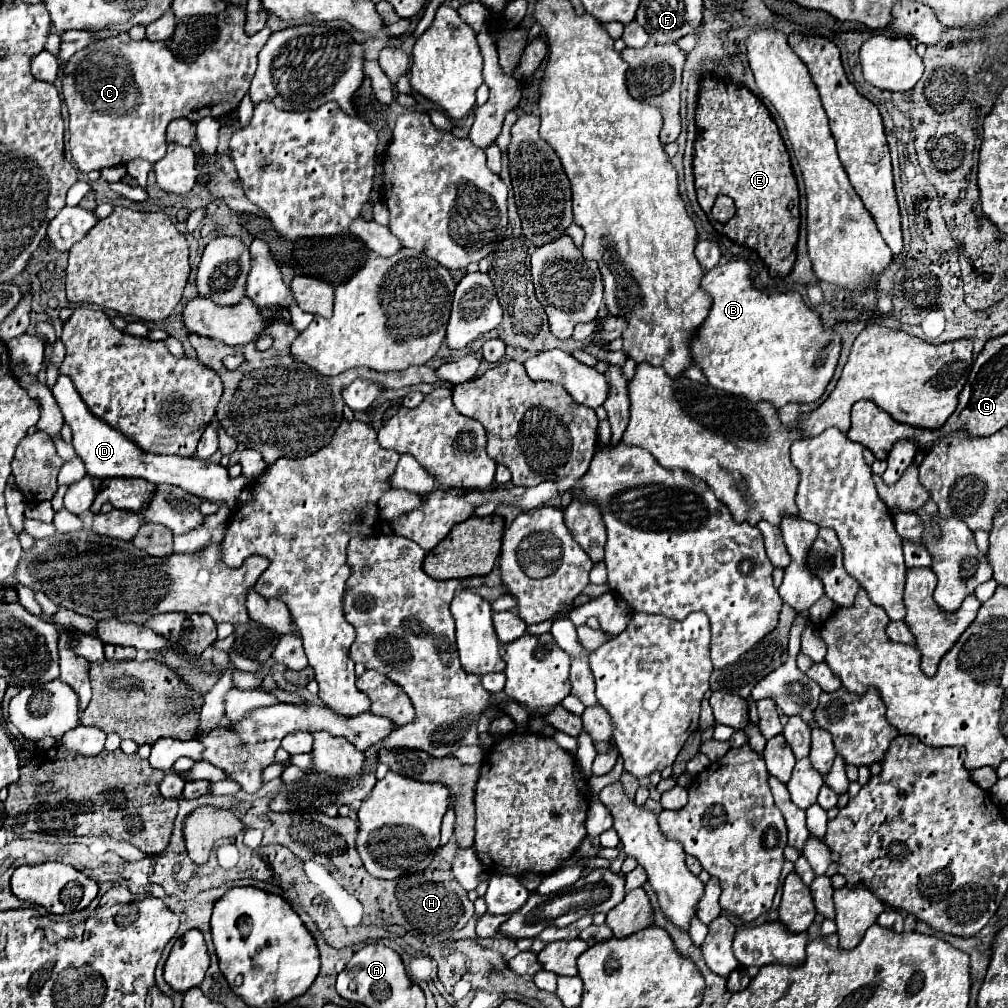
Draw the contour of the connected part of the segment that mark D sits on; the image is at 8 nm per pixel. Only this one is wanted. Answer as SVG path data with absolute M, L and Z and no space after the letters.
M67 375L57 377L55 385L51 387L51 393L53 393L53 397L63 413L65 423L73 431L71 443L75 447L75 453L85 463L87 475L99 477L99 479L105 479L105 477L141 477L141 479L147 479L151 483L171 483L171 485L179 485L187 493L193 493L201 499L225 501L231 509L233 509L233 505L237 505L237 501L245 501L245 497L249 497L249 479L245 479L245 477L229 479L227 469L217 465L217 463L197 461L195 457L185 459L185 457L173 457L173 455L153 455L153 453L145 453L143 449L133 445L133 441L129 441L123 433L119 433L111 425L107 425L105 421L97 419L87 409L87 405L79 397L75 385L71 383L71 379Z

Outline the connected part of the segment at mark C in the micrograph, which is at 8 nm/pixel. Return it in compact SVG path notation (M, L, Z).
M229 5L217 15L217 39L195 61L181 63L173 57L165 43L133 41L127 33L119 33L111 39L95 41L93 45L77 51L65 67L63 75L63 99L69 109L69 143L75 165L89 173L93 169L125 165L133 159L147 159L157 163L165 155L165 129L171 119L187 117L197 123L201 117L223 117L237 109L239 101L251 87L251 79L257 69L257 55L269 39L271 31L265 27L257 35L247 37L243 31L245 9Z

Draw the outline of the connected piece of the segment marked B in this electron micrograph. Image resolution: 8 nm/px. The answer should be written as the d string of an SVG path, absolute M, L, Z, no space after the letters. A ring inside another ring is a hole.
M731 261L705 271L701 277L701 289L711 295L713 305L707 319L691 337L689 349L695 365L701 367L711 387L751 401L769 401L775 409L781 409L787 403L811 403L823 395L839 359L841 337L837 333L831 337L831 331L823 327L819 315L803 303L799 293L767 295L757 291L749 281L749 265L745 261Z

